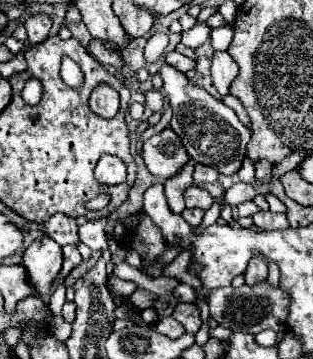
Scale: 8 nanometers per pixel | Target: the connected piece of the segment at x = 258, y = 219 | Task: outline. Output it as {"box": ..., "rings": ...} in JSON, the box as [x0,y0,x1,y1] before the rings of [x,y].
{"box":[252,210,288,230],"rings":[[[260,210],[252,220],[256,226],[260,226],[264,230],[286,230],[288,228],[286,214],[274,214],[270,210],[266,210],[266,212]]]}

